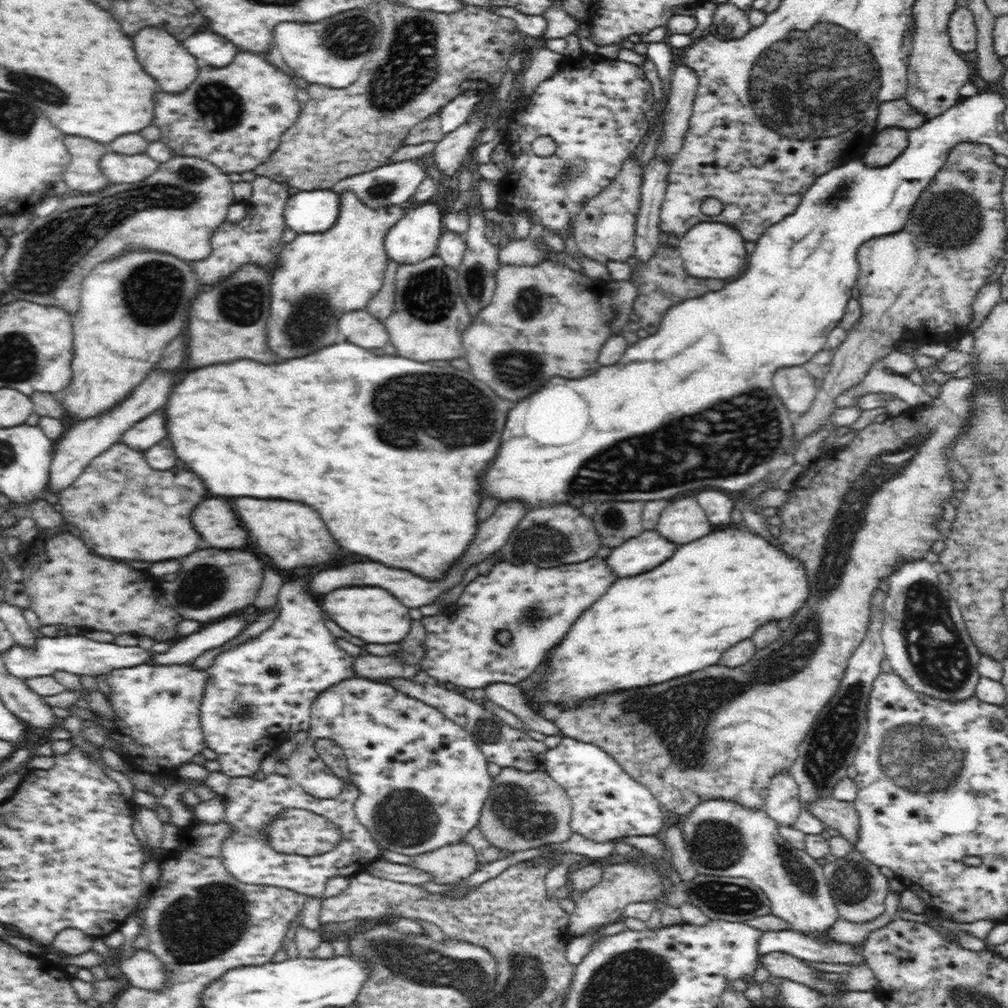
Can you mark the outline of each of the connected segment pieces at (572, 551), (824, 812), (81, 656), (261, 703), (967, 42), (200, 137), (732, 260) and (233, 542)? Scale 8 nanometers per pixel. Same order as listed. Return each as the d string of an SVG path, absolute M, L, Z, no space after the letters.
M543 505L538 506L534 512L528 512L514 527L514 532L500 550L484 562L477 565L479 575L487 576L493 566L500 562L507 562L514 566L533 564L539 568L564 566L570 563L582 562L586 558L596 556L596 551L601 547L599 534L593 527L591 517L584 517L580 508L568 505Z
M818 797L806 802L806 809L826 827L835 828L840 836L855 844L859 831L859 814L853 802Z
M64 635L58 637L43 636L36 638L34 649L24 649L16 644L5 651L3 659L10 674L21 678L36 678L52 675L54 671L66 671L72 675L90 676L107 675L116 669L130 669L132 666L145 665L152 660L154 652L142 650L140 646L118 646L112 642L95 642L94 639L82 635Z
M316 566L304 568L296 580L284 583L276 605L280 615L270 630L220 654L207 668L209 684L200 706L202 733L217 754L219 771L230 778L252 777L262 759L288 737L307 731L314 699L323 690L355 676L352 658L330 642L322 610L312 600L308 584L314 570Z
M958 5L957 9L950 15L947 22L947 36L950 37L951 45L965 55L975 50L977 46L977 26L974 15L967 6Z
M241 50L234 56L234 66L226 66L224 70L206 70L200 66L194 82L188 86L186 94L178 94L178 98L170 98L170 94L156 94L154 96L154 124L160 128L162 142L172 150L176 156L200 158L212 162L229 175L254 171L281 144L284 134L301 116L302 105L296 98L296 86L290 76L282 70L268 64L264 58L252 52Z
M702 222L694 225L680 237L678 250L682 257L686 272L693 277L712 276L712 278L726 278L734 276L740 266L744 264L746 246L740 231L726 223Z
M208 498L200 502L192 514L194 528L214 548L242 548L248 544L248 534L240 526L232 506L224 500Z

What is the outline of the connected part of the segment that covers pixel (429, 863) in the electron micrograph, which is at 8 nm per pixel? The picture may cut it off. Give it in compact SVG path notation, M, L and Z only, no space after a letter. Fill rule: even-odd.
M460 841L441 846L436 850L415 855L412 868L431 874L430 880L436 884L456 884L466 880L476 872L480 860L477 850L470 843Z

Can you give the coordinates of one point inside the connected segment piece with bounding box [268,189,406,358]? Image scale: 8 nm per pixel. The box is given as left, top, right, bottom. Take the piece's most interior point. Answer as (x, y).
(317, 276)

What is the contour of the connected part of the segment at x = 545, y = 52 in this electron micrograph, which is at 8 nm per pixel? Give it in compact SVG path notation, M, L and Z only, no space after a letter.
M543 38L543 43L538 51L533 51L530 66L522 73L522 87L520 94L522 96L530 96L533 88L536 88L543 80L548 80L558 70L558 65L564 60L564 56L548 49L544 45L546 38Z

